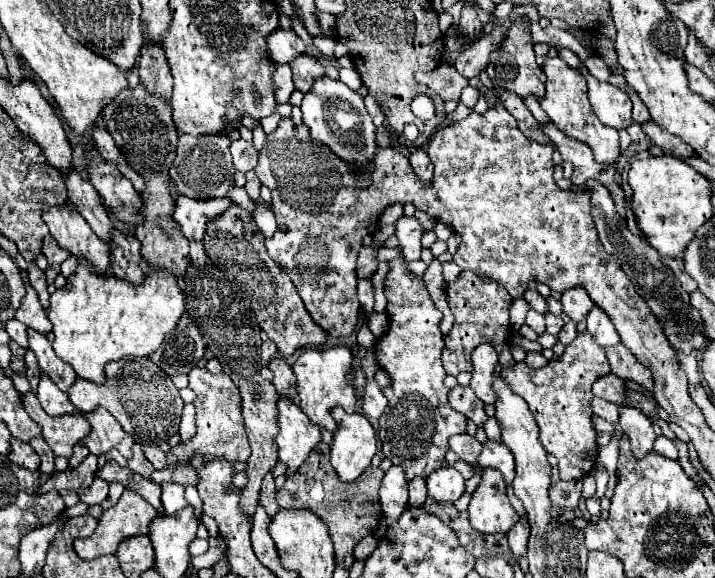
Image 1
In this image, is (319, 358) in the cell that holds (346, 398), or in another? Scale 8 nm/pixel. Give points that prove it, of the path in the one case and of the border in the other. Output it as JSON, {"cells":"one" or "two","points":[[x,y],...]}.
{"cells":"one","points":[[328,380]]}

